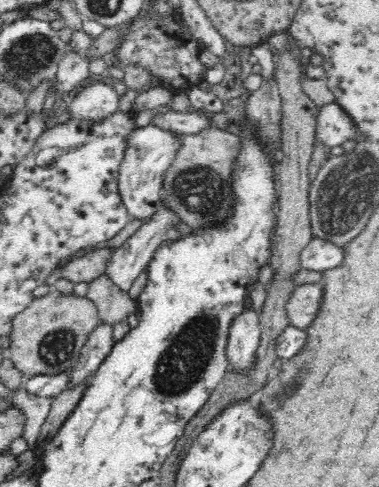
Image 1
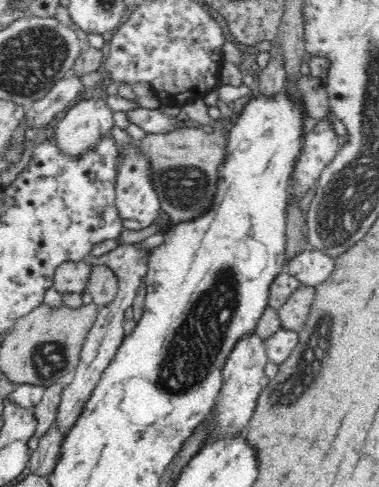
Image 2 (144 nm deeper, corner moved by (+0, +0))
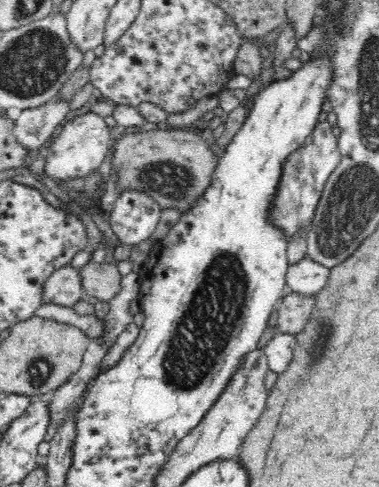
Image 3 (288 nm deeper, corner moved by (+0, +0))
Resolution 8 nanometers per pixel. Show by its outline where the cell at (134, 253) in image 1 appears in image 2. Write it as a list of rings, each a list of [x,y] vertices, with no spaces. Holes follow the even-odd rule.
[[[118,244],[116,250],[96,258],[96,256],[86,256],[84,262],[90,264],[90,266],[108,266],[116,280],[118,280],[118,292],[116,292],[116,298],[112,300],[112,304],[108,306],[102,306],[100,312],[98,312],[98,318],[94,322],[94,326],[90,328],[88,336],[84,338],[84,344],[82,344],[82,352],[80,352],[80,360],[76,364],[76,370],[74,370],[74,380],[70,386],[64,386],[62,390],[62,402],[60,402],[60,412],[58,412],[58,424],[60,424],[60,430],[66,434],[72,424],[76,422],[76,418],[80,416],[86,400],[90,398],[92,390],[96,388],[96,384],[100,382],[104,370],[108,368],[108,364],[114,360],[116,356],[116,350],[120,348],[122,340],[124,340],[124,312],[126,308],[134,306],[134,300],[136,300],[136,290],[138,286],[142,286],[144,282],[144,276],[148,274],[148,260],[150,260],[150,254],[142,248],[136,248],[136,244]]]

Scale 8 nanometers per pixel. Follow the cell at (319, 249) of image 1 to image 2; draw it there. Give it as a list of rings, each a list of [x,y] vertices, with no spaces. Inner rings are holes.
[[[308,248],[300,252],[286,264],[286,272],[294,276],[302,286],[316,288],[322,280],[326,280],[336,268],[336,260],[322,250]]]

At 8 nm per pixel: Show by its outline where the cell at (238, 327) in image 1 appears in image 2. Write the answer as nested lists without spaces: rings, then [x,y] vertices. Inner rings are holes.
[[[256,330],[250,332],[250,334],[246,334],[246,336],[242,336],[242,338],[234,344],[232,352],[228,354],[228,360],[226,360],[224,372],[222,372],[222,376],[224,376],[224,386],[222,386],[222,392],[220,392],[218,404],[214,406],[214,410],[216,410],[216,412],[214,412],[214,418],[212,418],[214,428],[210,430],[210,438],[208,438],[208,442],[210,442],[212,438],[222,438],[222,436],[226,436],[226,434],[234,434],[234,432],[246,430],[246,426],[250,424],[250,418],[252,418],[252,414],[254,414],[254,408],[256,408],[256,398],[258,398],[258,394],[262,392],[260,380],[266,376],[266,362],[268,362],[266,340],[262,340],[260,336],[256,336]]]

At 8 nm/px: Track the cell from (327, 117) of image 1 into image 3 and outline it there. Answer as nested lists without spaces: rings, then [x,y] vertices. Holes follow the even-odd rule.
[[[316,126],[316,130],[306,138],[304,146],[298,148],[284,164],[284,172],[282,172],[282,182],[278,188],[278,196],[274,200],[274,222],[278,226],[282,226],[282,230],[286,232],[286,238],[290,240],[292,236],[296,236],[296,232],[300,232],[302,228],[306,230],[314,210],[318,206],[318,200],[322,196],[322,190],[332,174],[332,170],[338,166],[342,154],[338,150],[338,138],[332,134],[330,126]]]

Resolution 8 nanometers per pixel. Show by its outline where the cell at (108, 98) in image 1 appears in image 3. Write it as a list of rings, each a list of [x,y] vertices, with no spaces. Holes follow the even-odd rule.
[[[88,112],[84,116],[78,116],[70,122],[66,122],[62,126],[62,132],[58,134],[58,138],[52,138],[52,144],[48,146],[48,152],[46,152],[46,174],[48,178],[52,178],[56,184],[62,180],[62,178],[68,178],[68,176],[84,176],[88,174],[90,170],[96,170],[102,166],[106,154],[110,152],[110,120],[108,118],[102,118],[94,112]]]

